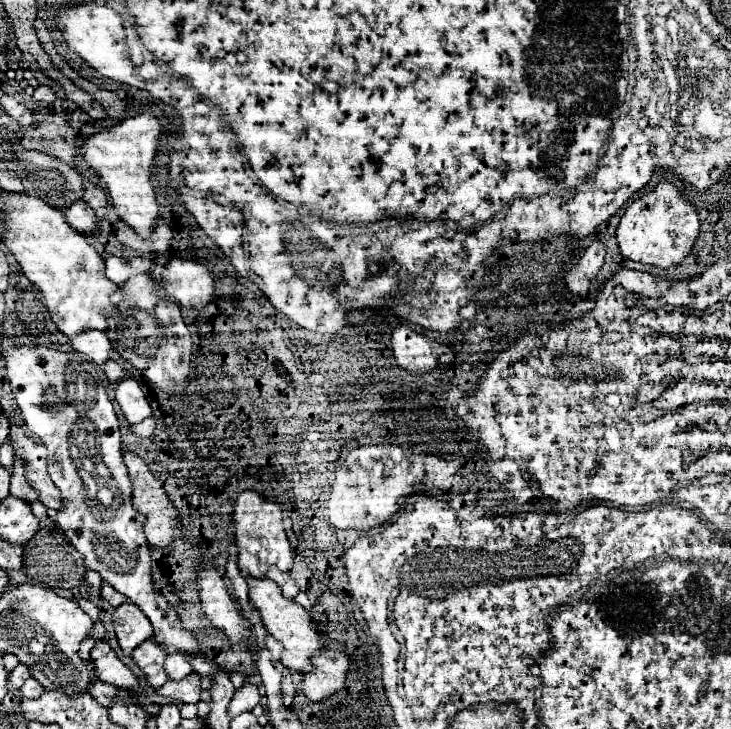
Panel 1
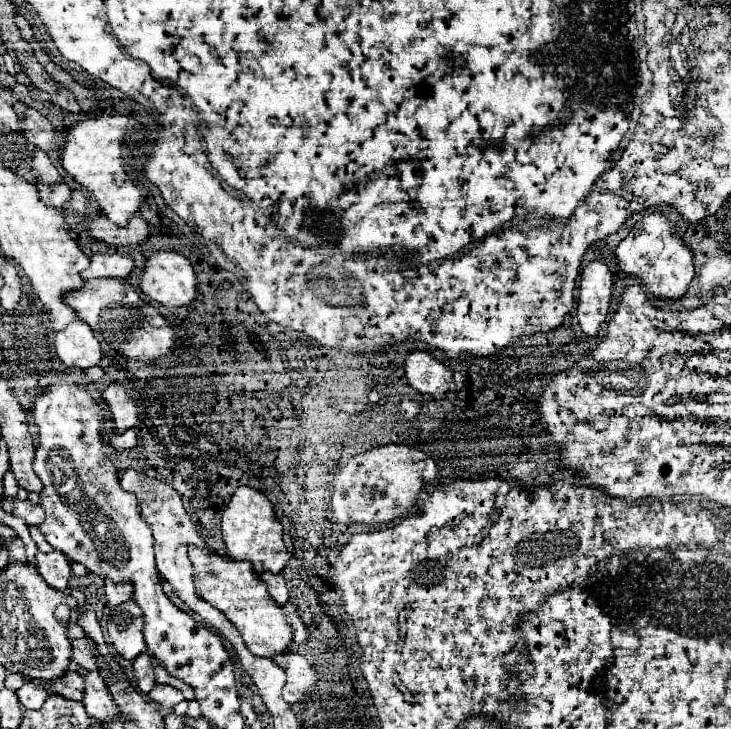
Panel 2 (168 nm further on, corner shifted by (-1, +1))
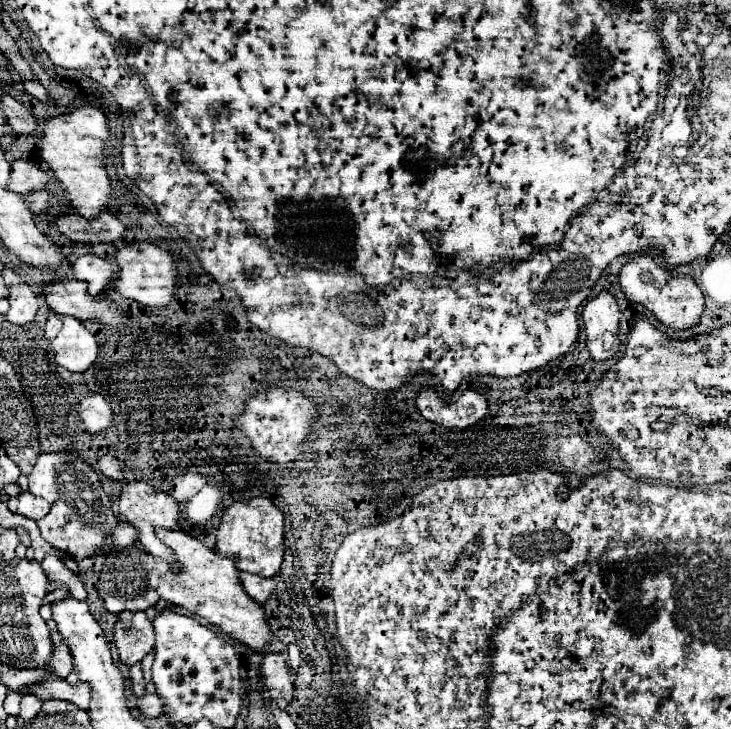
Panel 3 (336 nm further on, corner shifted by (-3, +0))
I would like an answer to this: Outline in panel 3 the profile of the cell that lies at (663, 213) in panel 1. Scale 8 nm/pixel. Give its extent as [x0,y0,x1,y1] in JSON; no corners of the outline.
[619,254,705,330]

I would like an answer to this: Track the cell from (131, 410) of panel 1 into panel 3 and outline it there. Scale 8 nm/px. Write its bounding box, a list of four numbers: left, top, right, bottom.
[81,394,115,434]

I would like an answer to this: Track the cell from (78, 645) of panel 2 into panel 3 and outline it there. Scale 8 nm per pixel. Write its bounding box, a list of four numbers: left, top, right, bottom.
[49,642,73,678]

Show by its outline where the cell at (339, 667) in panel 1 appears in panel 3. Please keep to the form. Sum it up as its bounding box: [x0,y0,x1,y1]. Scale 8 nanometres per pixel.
[261,654,295,710]

